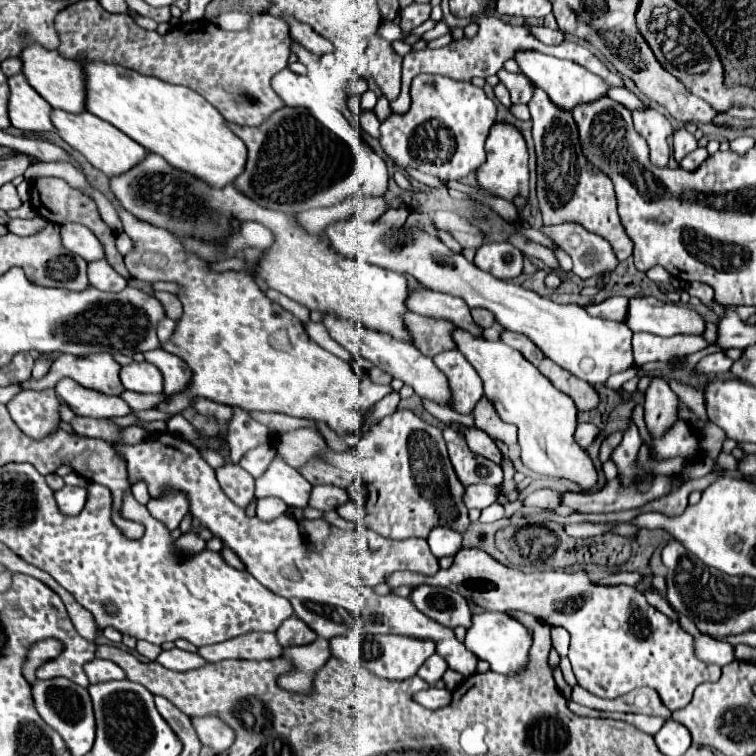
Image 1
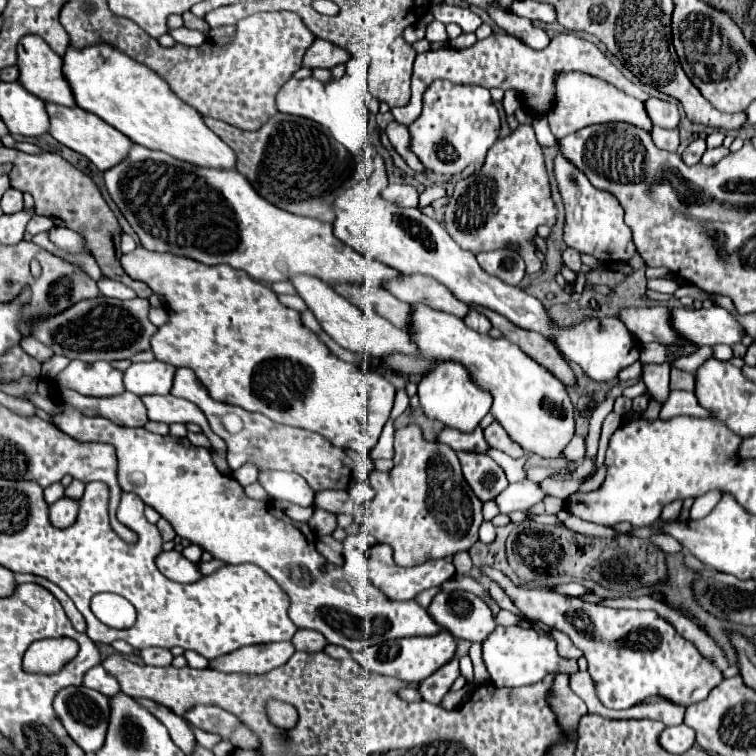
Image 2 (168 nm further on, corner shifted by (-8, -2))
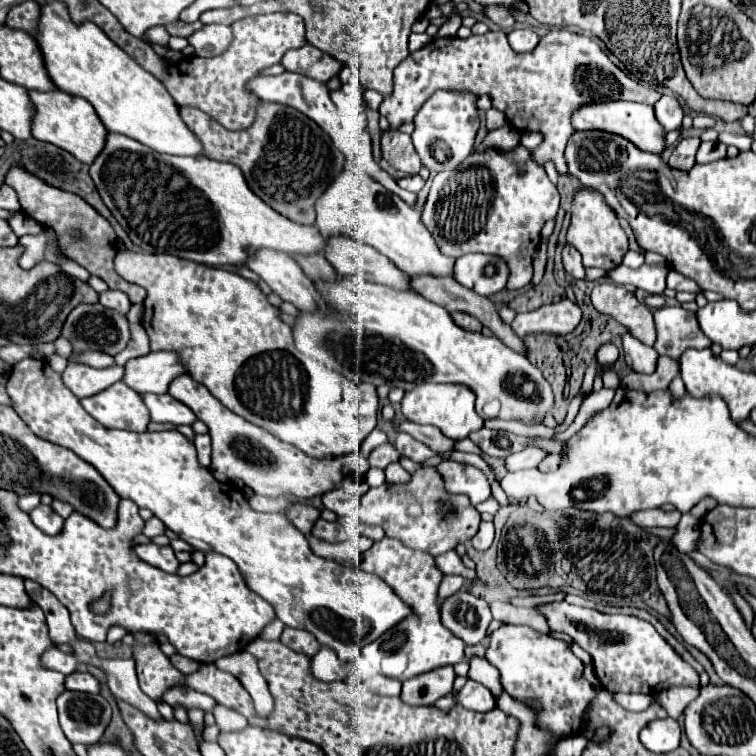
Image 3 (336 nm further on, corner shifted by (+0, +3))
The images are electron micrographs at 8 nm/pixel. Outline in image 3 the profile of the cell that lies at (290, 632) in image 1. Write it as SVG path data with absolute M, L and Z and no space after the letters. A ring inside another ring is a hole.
M284 627L282 635L280 635L280 641L290 647L292 651L298 651L298 653L304 653L308 657L314 657L320 649L316 637L304 629L292 629L292 627Z

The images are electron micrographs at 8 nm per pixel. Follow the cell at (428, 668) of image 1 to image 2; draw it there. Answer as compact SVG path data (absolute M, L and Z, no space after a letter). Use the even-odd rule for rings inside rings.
M454 658L452 662L444 664L442 668L438 668L432 676L428 676L426 680L422 680L418 684L418 692L422 696L422 700L430 702L430 704L440 704L444 694L452 688L454 680L460 676L458 670L458 660Z

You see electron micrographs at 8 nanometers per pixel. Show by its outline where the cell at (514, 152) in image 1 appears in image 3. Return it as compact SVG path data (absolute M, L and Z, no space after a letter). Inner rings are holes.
M518 143L510 151L486 149L482 153L472 153L458 169L440 171L432 181L422 221L438 241L442 253L450 257L462 257L466 253L502 255L510 267L506 289L520 289L532 281L532 253L540 243L540 229L546 221L556 217L558 203L560 195L556 185L548 179L544 167L534 161L532 151Z

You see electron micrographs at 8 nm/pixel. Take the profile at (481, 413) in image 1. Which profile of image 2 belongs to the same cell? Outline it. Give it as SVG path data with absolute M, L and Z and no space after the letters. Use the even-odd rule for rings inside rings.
M492 422L492 424L484 430L484 438L486 438L486 442L488 442L490 448L498 448L498 450L510 454L512 458L520 458L520 456L524 454L522 446L518 446L518 444L506 434L506 430L504 430L498 422Z

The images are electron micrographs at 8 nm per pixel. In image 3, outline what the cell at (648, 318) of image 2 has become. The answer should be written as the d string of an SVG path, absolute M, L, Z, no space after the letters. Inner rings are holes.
M660 307L654 311L656 325L656 343L654 349L660 355L668 355L670 359L680 359L686 349L706 349L710 341L698 329L698 321L692 311L684 307Z

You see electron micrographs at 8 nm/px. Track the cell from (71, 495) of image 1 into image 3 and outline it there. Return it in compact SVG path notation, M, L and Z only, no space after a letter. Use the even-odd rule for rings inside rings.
M38 505L36 509L30 511L30 517L32 517L32 523L48 535L56 535L64 523L64 519L50 505Z

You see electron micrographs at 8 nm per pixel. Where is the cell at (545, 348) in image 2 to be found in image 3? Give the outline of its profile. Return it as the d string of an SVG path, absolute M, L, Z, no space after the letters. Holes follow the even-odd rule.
M412 277L412 281L414 281L414 291L418 291L420 295L424 295L428 301L432 301L432 303L436 303L436 305L448 309L448 313L464 311L464 313L474 315L482 325L490 327L492 333L494 333L502 343L506 343L510 349L514 349L516 353L522 353L524 357L528 355L522 337L518 337L518 335L514 333L514 329L512 329L508 323L504 323L504 321L500 319L496 305L494 305L488 297L482 297L482 295L474 293L472 289L466 289L464 285L460 285L458 281L454 281L454 279L450 279L450 277Z

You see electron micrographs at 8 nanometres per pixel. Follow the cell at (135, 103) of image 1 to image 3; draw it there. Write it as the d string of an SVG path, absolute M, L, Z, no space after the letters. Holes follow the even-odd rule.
M44 5L42 17L38 23L38 35L36 41L44 55L44 65L48 69L50 79L56 83L60 91L66 91L70 95L84 97L102 119L104 127L114 133L122 133L126 137L132 137L140 141L142 145L156 149L160 153L168 155L204 155L204 145L198 137L186 127L186 123L180 117L178 105L172 101L172 95L166 91L166 87L146 69L142 69L126 51L122 51L118 45L114 45L98 25L86 21L86 25L74 25L66 13L66 5Z

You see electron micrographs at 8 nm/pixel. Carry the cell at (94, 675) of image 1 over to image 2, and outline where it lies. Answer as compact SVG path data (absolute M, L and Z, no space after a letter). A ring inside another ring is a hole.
M98 664L98 666L94 666L94 668L90 668L86 674L84 674L84 680L82 680L82 684L86 686L86 688L92 688L92 690L98 690L98 692L102 692L104 696L108 696L108 698L112 698L112 694L116 692L120 692L120 686L118 686L118 682Z

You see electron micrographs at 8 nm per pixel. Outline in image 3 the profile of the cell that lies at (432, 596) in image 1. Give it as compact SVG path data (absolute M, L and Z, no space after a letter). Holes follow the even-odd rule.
M460 589L440 605L442 625L448 627L466 645L476 645L486 637L486 629L492 621L488 603Z

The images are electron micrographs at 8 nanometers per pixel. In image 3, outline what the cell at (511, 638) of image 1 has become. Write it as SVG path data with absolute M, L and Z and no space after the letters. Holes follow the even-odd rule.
M502 625L488 639L486 659L500 671L502 687L512 697L520 697L540 711L538 723L542 727L550 727L558 737L578 735L586 723L588 701L596 693L582 677L582 661L570 653L564 641L526 625Z

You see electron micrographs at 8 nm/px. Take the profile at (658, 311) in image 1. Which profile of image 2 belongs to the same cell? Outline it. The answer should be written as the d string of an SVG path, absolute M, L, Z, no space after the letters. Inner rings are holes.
M674 308L672 310L674 328L694 342L696 346L716 346L716 344L738 344L744 338L744 328L738 324L734 314L726 308Z

